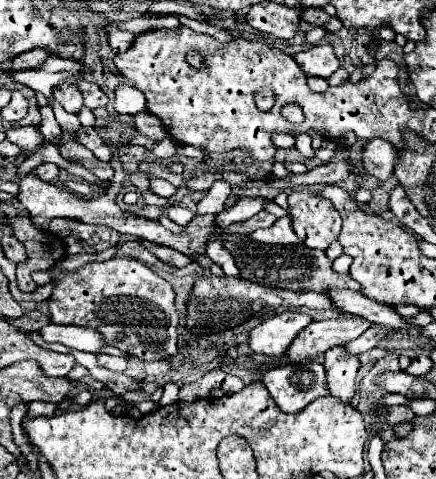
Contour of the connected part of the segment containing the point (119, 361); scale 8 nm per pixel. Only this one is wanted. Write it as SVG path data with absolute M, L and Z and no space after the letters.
M98 354L98 364L108 368L108 370L116 370L116 372L124 372L128 360L124 356L108 356L108 354Z

